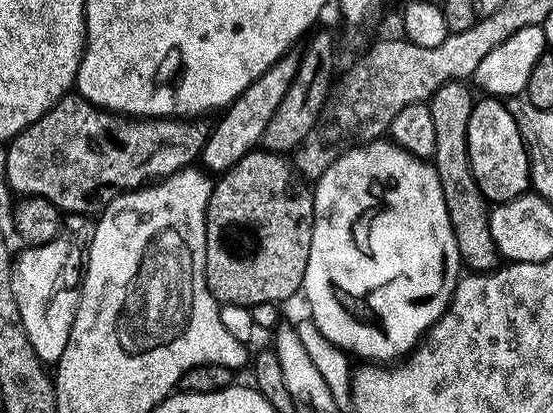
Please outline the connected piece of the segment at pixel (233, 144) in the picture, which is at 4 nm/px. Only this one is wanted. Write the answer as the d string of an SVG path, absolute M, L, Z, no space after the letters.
M295 54L282 56L264 76L253 82L253 86L249 86L249 90L245 90L245 94L241 94L241 98L233 101L230 108L218 117L219 125L216 123L212 127L211 137L207 139L201 157L202 167L208 173L228 172L230 168L237 166L237 162L241 162L241 158L245 158L262 145L265 130L269 130L269 122L273 122L273 117L276 116L285 94L289 94L289 90L295 85L299 73L299 61L300 57Z

